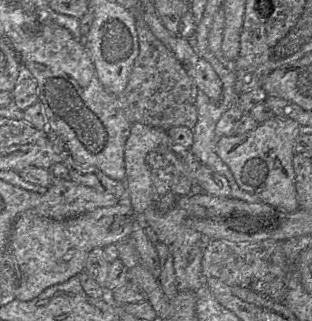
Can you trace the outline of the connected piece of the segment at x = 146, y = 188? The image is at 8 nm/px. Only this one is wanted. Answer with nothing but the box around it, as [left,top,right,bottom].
[124,123,167,219]

